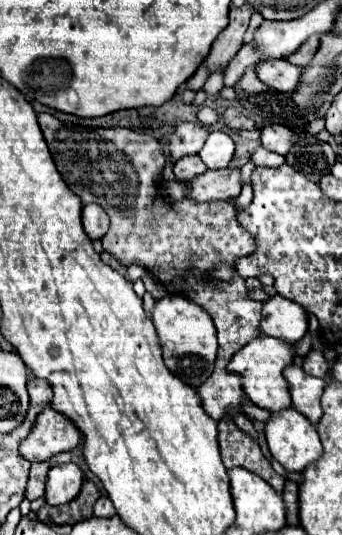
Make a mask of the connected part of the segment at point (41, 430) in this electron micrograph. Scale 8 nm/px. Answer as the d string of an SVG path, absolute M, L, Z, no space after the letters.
M46 407L34 421L28 437L20 443L20 455L28 461L48 461L56 453L72 451L80 443L80 431L72 427L70 419L64 419L52 407Z

